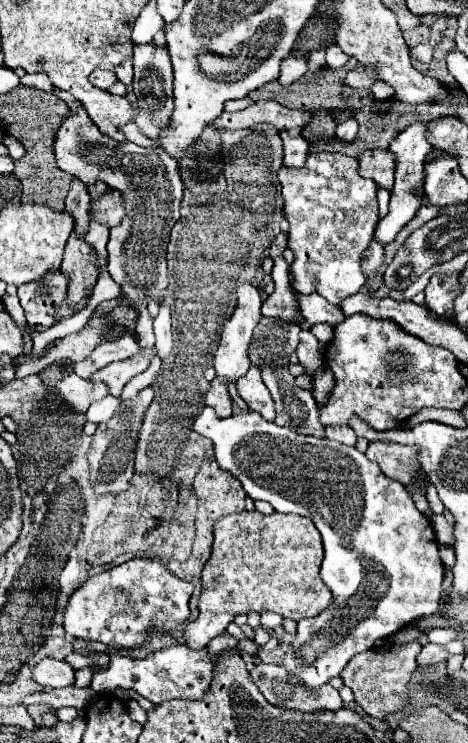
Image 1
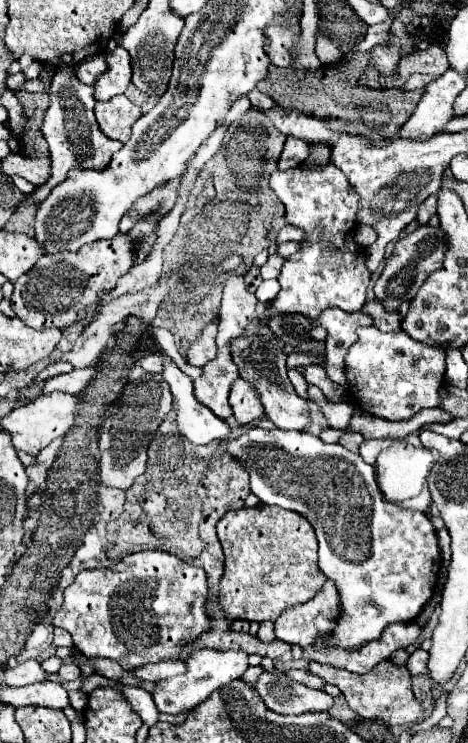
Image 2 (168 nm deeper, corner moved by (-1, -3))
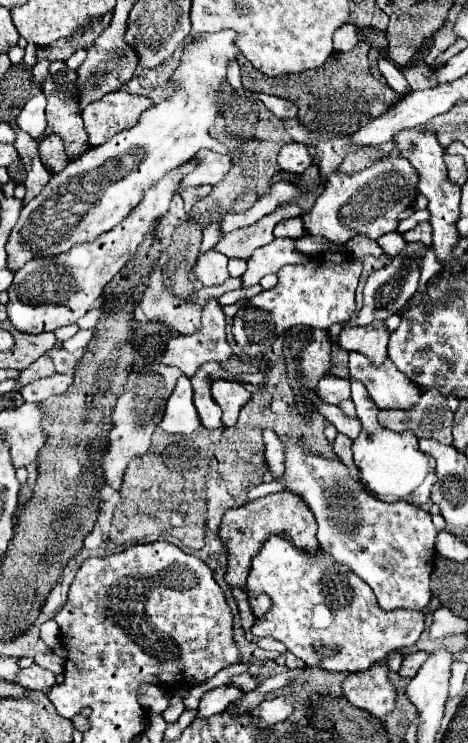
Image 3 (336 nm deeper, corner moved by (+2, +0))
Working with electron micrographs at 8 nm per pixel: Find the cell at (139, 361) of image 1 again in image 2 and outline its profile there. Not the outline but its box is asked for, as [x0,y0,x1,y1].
[43,366,97,394]

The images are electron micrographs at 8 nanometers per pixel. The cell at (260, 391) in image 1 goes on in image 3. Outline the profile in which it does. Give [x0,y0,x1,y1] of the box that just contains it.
[212,379,250,427]

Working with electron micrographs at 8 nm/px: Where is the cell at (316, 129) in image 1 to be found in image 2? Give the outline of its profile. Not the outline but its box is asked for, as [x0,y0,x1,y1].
[309,144,331,166]

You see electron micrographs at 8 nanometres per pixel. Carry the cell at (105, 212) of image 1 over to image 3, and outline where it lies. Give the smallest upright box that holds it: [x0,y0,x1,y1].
[178,149,232,189]

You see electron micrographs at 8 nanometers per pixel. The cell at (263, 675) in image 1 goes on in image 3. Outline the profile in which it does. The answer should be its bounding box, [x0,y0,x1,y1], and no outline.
[250,699,294,725]

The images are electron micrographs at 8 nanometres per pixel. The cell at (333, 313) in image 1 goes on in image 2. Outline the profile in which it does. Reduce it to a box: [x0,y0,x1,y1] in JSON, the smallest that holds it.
[313,310,373,388]

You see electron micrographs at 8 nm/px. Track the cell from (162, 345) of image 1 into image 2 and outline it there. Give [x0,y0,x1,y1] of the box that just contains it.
[157,348,441,652]

